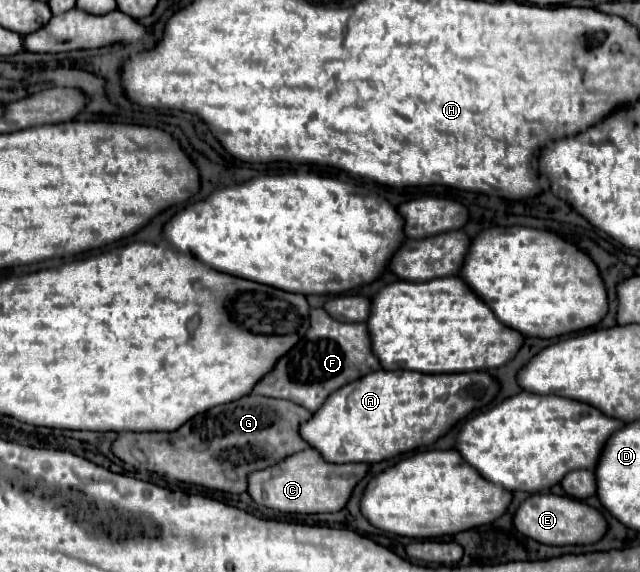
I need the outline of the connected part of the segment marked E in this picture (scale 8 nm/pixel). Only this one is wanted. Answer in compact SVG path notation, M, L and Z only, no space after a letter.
M536 494L530 496L516 512L514 526L528 538L534 538L536 542L550 544L550 546L568 546L568 544L596 544L608 530L608 522L604 516L570 496L558 496L558 494Z

